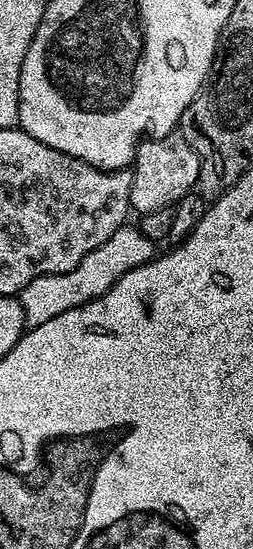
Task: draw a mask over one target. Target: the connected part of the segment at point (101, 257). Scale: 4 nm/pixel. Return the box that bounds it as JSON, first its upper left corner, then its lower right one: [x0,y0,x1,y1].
[19,225,155,328]

